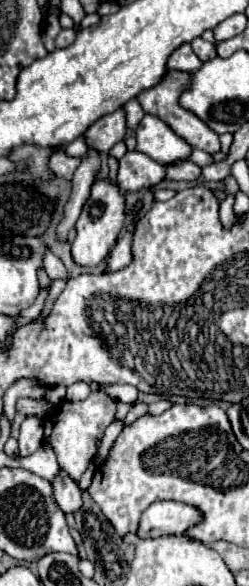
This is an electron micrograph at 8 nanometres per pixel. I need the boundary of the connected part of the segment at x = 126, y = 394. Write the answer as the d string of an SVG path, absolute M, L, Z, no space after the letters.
M100 384L100 392L114 398L116 402L134 404L138 398L138 390L134 386L118 386L118 384Z

